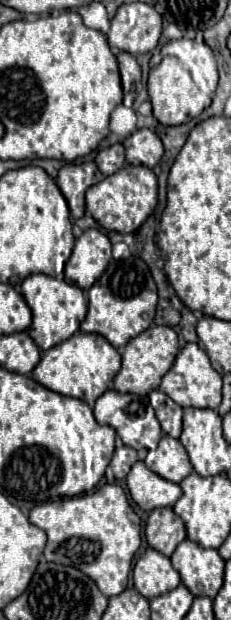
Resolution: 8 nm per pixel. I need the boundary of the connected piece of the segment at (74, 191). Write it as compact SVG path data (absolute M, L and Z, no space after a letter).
M65 164L59 170L57 186L67 200L73 220L77 220L85 214L85 192L91 184L93 184L93 178L87 176L83 166L79 166L79 164Z

